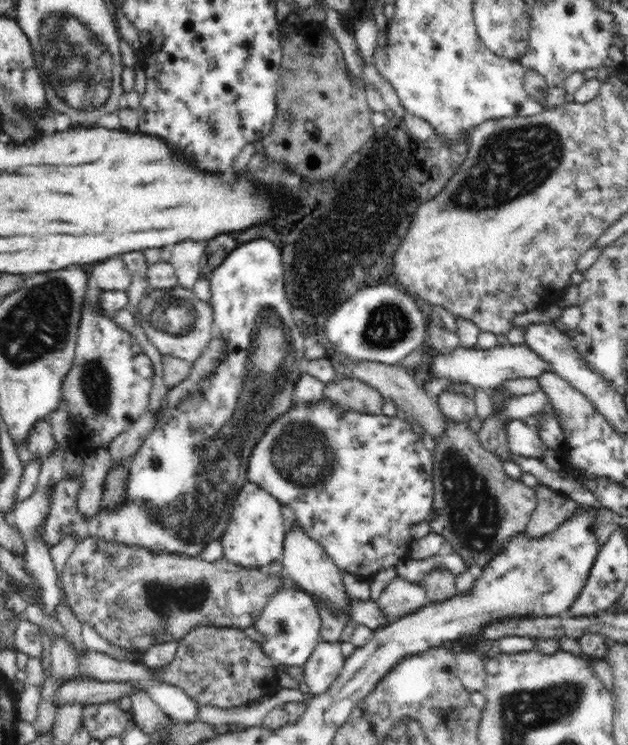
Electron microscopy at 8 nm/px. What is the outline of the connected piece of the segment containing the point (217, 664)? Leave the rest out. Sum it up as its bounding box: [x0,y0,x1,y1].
[153,625,278,708]

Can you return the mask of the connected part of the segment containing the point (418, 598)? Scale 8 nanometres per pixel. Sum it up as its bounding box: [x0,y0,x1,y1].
[376,576,430,620]

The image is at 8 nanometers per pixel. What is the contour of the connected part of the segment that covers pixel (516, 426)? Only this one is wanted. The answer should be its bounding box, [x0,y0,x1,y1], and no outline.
[507,420,547,459]

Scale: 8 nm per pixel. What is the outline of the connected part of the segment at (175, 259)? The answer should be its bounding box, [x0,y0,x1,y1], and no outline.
[169,240,204,289]

